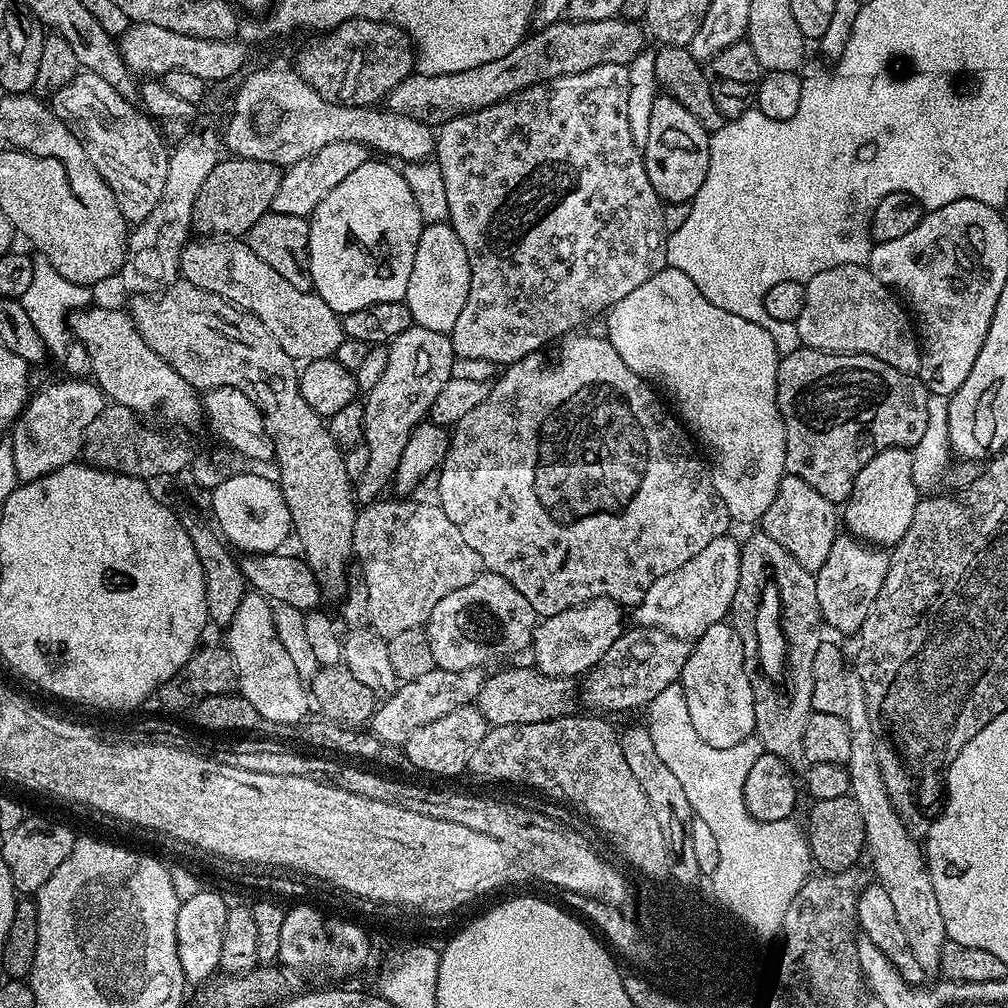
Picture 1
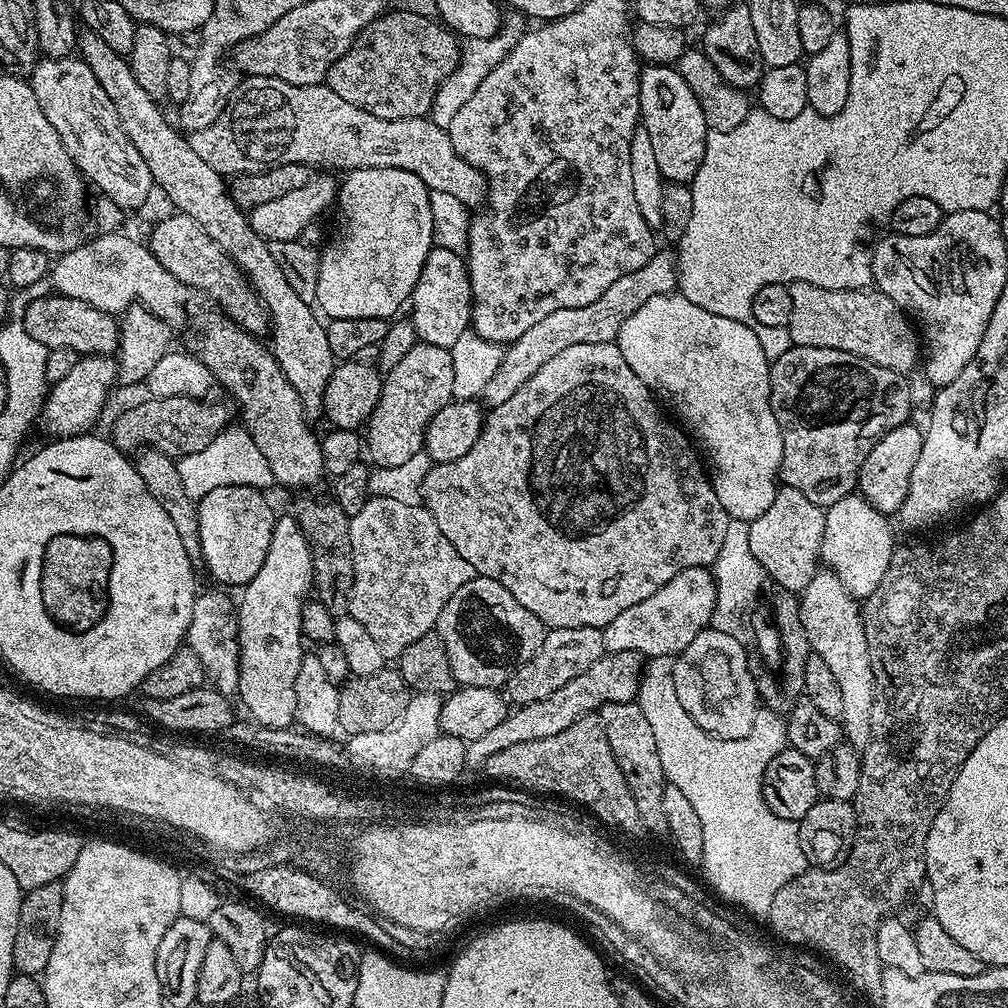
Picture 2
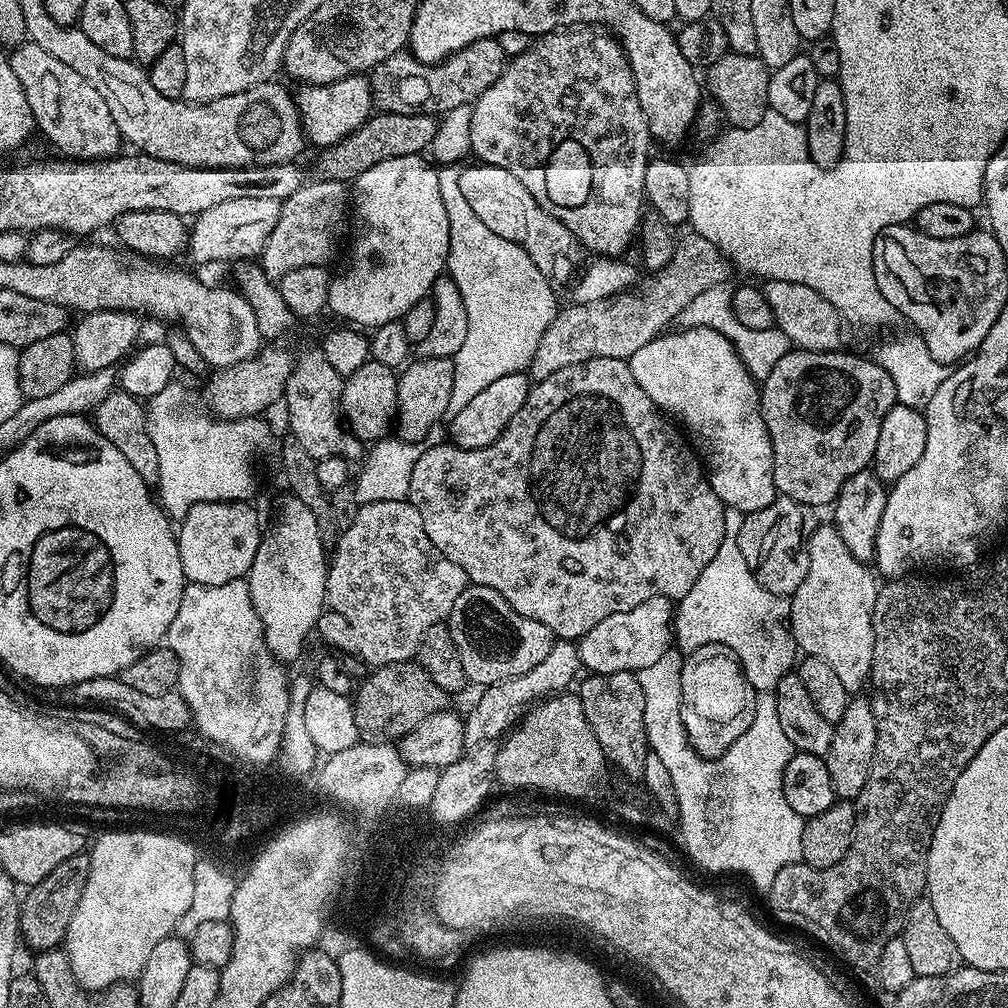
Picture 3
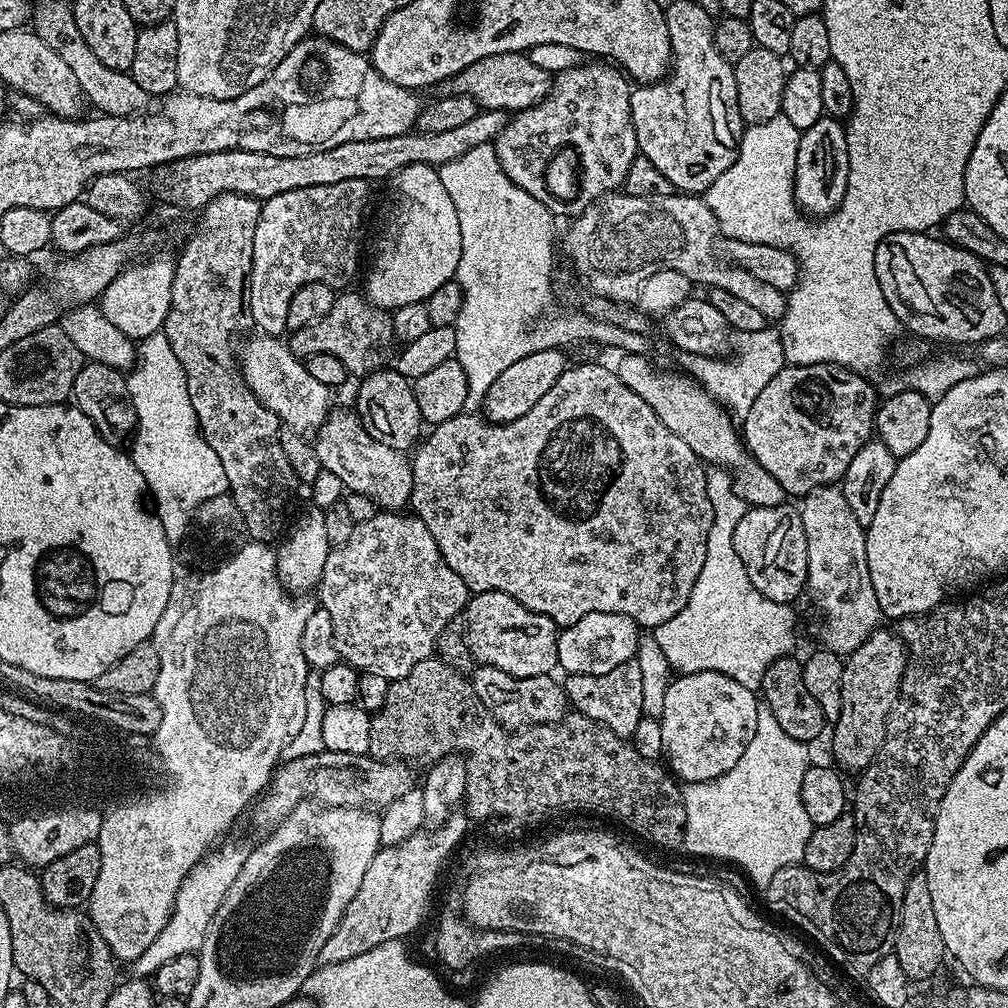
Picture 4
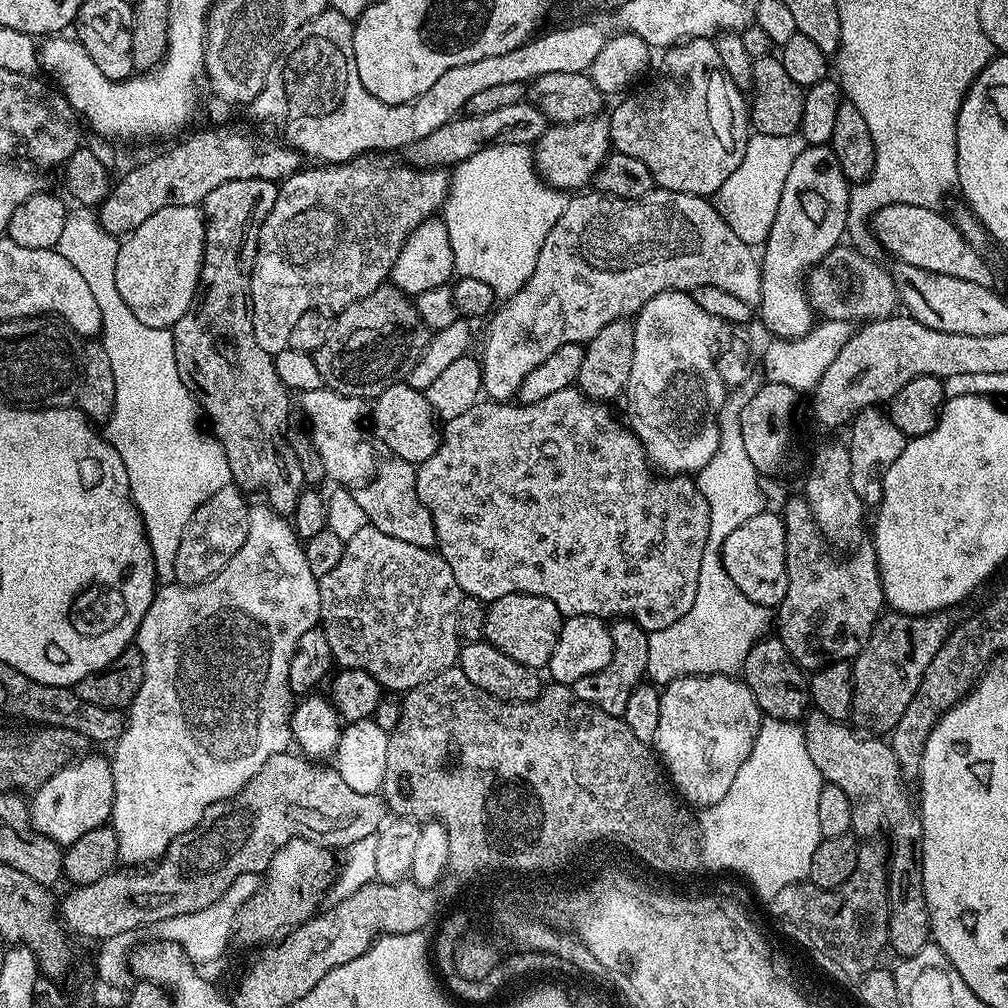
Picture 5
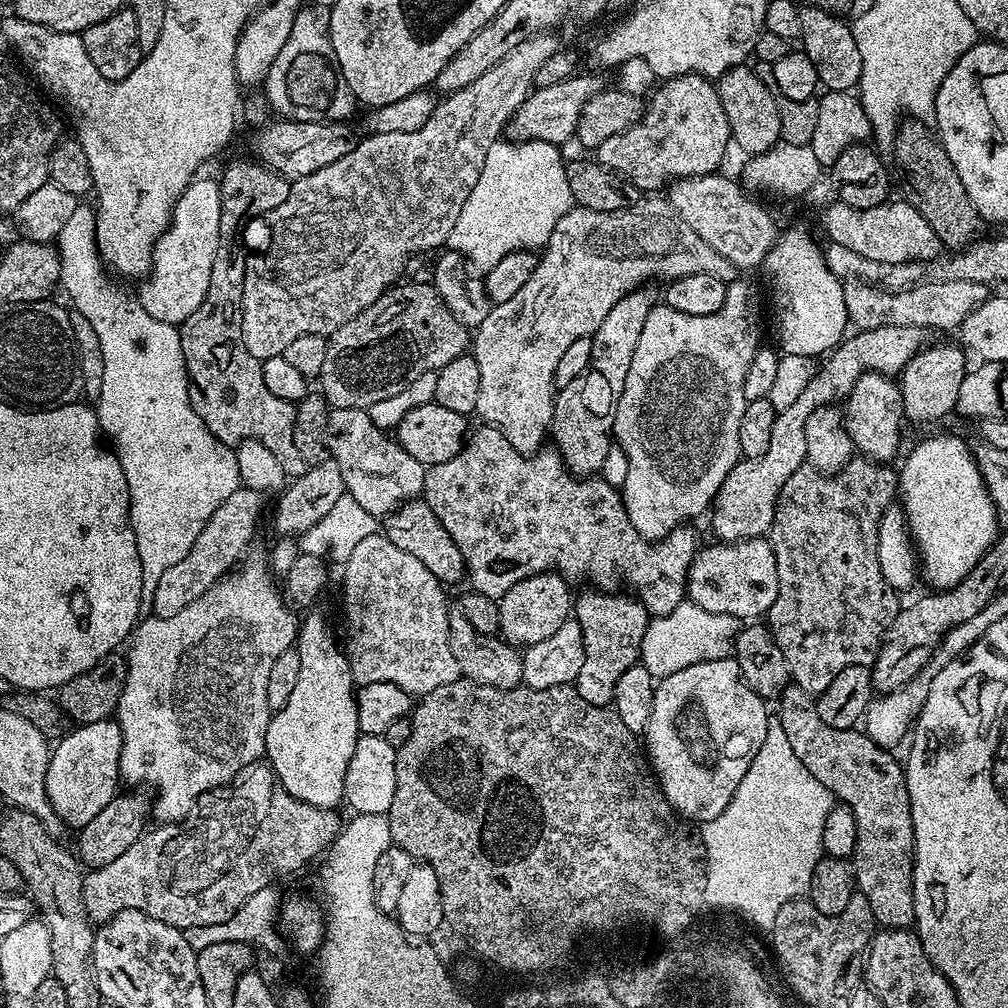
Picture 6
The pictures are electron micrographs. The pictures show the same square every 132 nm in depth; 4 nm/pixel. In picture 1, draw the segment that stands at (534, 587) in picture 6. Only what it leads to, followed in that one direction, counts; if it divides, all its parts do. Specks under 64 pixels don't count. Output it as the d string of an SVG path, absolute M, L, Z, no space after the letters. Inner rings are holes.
M485 570L470 586L446 594L446 598L434 606L426 631L436 667L461 672L480 668L495 656L508 656L523 648L525 651L532 643L537 623L538 617L530 602L526 602L506 578Z

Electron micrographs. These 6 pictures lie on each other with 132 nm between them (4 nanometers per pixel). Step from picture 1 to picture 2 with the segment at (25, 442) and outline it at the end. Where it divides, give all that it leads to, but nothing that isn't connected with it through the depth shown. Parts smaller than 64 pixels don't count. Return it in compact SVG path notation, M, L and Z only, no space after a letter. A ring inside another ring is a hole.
M81 355L76 364L56 384L51 385L48 395L44 397L44 409L40 411L38 420L49 432L49 437L83 436L91 433L96 419L104 412L104 403L108 400L108 387L117 383L117 361L111 355L86 356Z

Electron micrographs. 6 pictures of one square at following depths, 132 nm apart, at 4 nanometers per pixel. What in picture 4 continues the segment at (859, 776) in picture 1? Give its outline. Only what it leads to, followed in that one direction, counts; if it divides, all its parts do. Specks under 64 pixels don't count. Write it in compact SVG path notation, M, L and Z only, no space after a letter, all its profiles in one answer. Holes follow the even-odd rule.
M840 486L816 488L809 496L803 497L799 509L808 551L806 592L809 597L812 595L824 619L823 647L841 658L847 658L851 652L858 650L858 646L862 646L862 642L866 642L868 635L876 631L882 620L878 597L874 594L874 582L870 582L870 566L866 562L866 528L858 522L858 518L854 518L854 510L850 510L850 502L846 502L846 494Z

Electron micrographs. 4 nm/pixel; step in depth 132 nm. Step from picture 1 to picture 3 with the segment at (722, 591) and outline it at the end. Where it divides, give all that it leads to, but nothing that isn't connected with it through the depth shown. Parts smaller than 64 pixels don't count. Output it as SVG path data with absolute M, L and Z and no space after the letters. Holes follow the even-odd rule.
M667 596L646 598L646 602L642 602L642 606L634 606L634 610L610 614L610 618L602 618L594 630L580 637L580 663L589 673L598 676L615 672L639 673L641 668L658 662L658 658L673 647L673 618L674 604Z

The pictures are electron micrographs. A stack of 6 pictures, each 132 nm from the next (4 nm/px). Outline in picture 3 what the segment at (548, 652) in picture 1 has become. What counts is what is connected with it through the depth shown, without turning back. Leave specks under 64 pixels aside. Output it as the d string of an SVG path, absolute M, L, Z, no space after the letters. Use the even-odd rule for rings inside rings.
M572 642L553 643L550 654L526 674L518 678L506 678L497 684L489 684L476 700L476 705L464 716L465 745L475 746L488 741L499 741L537 702L560 693L568 688L581 675L580 649Z

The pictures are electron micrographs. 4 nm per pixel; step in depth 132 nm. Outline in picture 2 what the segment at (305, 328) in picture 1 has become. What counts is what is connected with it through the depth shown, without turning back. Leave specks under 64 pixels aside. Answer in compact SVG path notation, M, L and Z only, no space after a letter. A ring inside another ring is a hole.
M184 212L171 214L165 220L160 220L152 228L152 233L146 237L148 249L158 258L162 270L170 270L178 282L182 282L193 293L201 292L209 296L214 303L220 304L225 317L231 320L245 332L253 334L267 333L270 328L268 309L260 301L260 295L252 289L252 283L224 251Z

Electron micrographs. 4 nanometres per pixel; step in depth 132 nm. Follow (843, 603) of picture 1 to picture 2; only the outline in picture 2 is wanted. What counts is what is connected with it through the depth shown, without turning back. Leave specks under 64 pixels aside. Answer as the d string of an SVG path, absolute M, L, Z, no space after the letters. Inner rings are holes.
M853 494L838 498L824 513L824 533L822 534L821 561L846 586L846 590L857 598L867 598L878 590L878 582L886 578L890 566L892 549L898 540L892 537L889 517L878 511L865 496Z

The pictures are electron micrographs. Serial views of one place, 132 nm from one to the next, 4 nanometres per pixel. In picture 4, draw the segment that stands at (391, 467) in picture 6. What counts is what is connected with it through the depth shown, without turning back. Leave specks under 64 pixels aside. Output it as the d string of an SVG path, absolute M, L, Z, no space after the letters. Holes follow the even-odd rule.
M256 334L256 337L238 352L238 363L244 380L254 390L254 394L280 419L285 429L301 434L315 433L323 424L328 413L333 411L333 389L322 386L318 378L310 375L307 363L292 353L280 336Z

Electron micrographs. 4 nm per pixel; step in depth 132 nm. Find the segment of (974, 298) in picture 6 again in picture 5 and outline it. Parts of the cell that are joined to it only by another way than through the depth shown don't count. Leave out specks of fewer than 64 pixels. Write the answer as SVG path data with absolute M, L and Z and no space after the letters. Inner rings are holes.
M841 242L816 263L806 277L806 287L808 301L823 319L867 322L881 320L897 311L898 297L892 273L887 267L884 269L882 265L875 264L872 258Z

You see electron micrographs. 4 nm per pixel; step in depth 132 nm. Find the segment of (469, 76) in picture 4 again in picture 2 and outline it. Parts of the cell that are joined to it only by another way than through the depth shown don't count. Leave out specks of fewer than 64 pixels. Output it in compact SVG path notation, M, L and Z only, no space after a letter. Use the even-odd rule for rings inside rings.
M415 10L396 11L386 12L366 29L368 44L353 44L350 51L342 54L342 58L338 58L338 62L330 66L326 83L330 90L334 90L334 94L350 102L350 106L358 106L358 110L366 110L374 114L374 118L397 120L428 116L432 111L432 103L436 101L436 91L440 84L460 65L462 44L456 33L439 19L424 16Z

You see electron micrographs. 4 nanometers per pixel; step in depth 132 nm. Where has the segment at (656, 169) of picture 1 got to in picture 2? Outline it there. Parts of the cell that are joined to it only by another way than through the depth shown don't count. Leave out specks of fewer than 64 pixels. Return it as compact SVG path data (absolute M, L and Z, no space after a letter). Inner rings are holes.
M648 64L640 74L640 123L650 138L658 167L665 181L673 184L688 184L698 174L698 166L702 166L702 158L706 154L706 138L709 126L706 114L702 114L702 106L698 106L698 98L694 98L694 90L686 84L686 78L667 64Z

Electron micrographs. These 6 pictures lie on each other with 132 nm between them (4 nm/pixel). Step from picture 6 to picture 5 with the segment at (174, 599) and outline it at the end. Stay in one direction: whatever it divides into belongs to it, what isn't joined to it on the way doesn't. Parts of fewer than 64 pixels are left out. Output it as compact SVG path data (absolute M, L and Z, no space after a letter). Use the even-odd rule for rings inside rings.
M229 482L218 490L218 494L210 494L210 498L190 514L190 522L186 522L186 530L182 530L182 542L178 542L178 554L174 554L175 583L187 586L206 582L242 550L248 533L250 507L249 501L244 499L245 493Z

